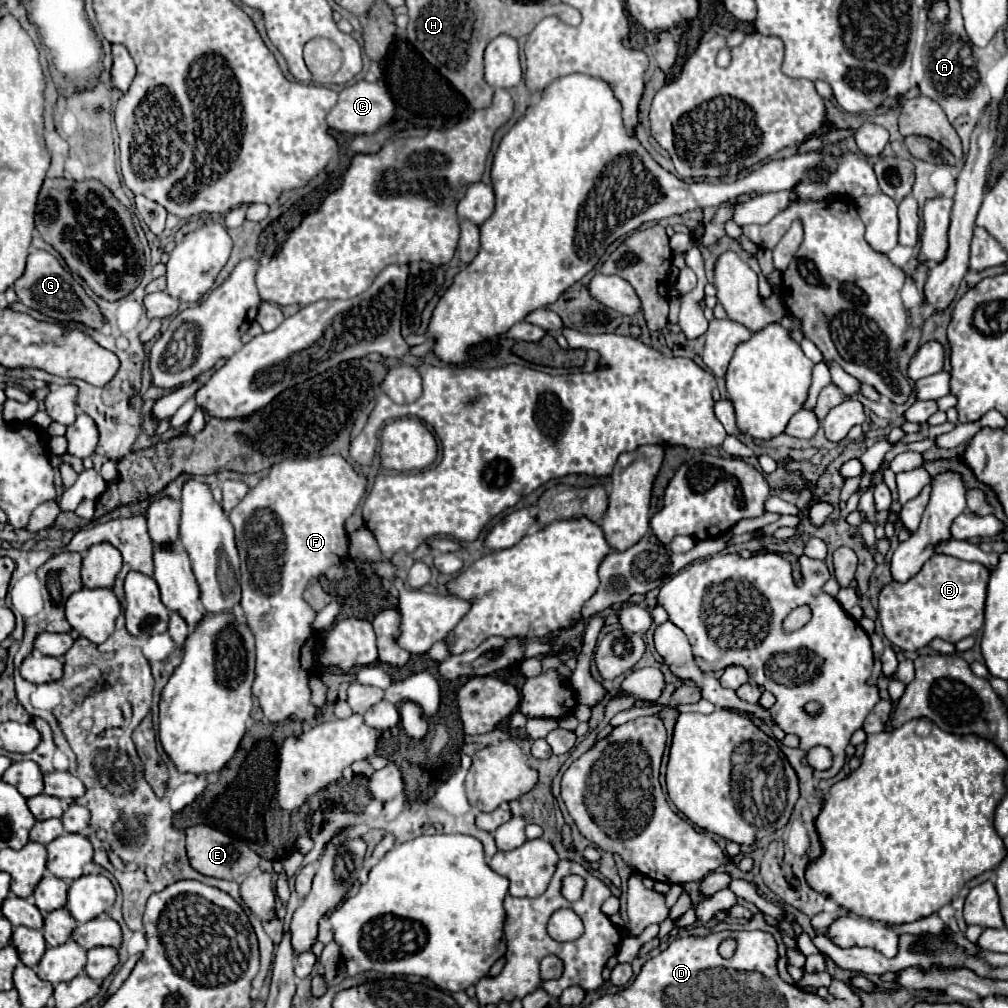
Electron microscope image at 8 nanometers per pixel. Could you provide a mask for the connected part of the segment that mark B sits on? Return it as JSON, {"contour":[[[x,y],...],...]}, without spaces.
{"contour":[[[934,554],[908,582],[890,582],[878,596],[878,616],[884,636],[902,650],[924,648],[932,638],[956,644],[976,634],[984,624],[986,582],[990,572],[976,562],[964,562],[952,556]]]}

